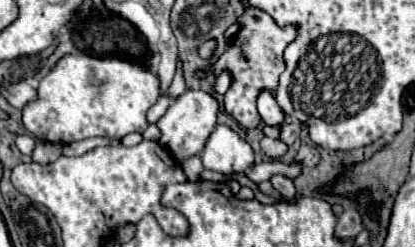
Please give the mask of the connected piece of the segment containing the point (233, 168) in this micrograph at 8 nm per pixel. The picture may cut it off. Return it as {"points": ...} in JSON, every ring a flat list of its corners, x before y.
{"points":[[216,125,200,157,206,169,218,173,246,171,254,163,252,147,226,125]]}

